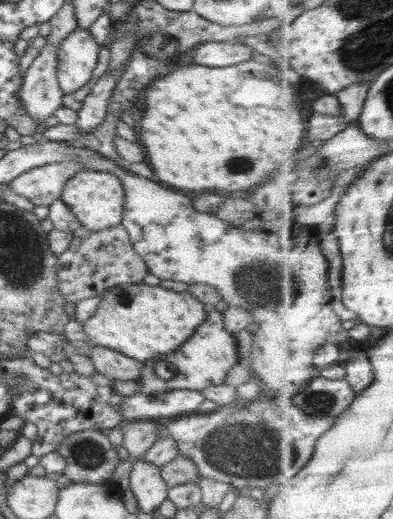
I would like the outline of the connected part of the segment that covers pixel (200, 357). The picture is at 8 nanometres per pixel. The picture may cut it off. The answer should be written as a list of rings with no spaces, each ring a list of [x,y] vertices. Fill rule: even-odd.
[[[221,306],[215,307],[206,314],[205,321],[195,330],[195,334],[179,346],[178,351],[173,354],[160,356],[158,359],[173,363],[179,371],[169,381],[164,381],[155,374],[154,360],[149,359],[144,362],[144,366],[137,379],[139,391],[145,395],[157,395],[161,392],[170,392],[173,390],[189,389],[202,392],[206,387],[221,385],[228,377],[230,369],[233,369],[241,357],[238,354],[238,341],[234,335],[225,330]]]

